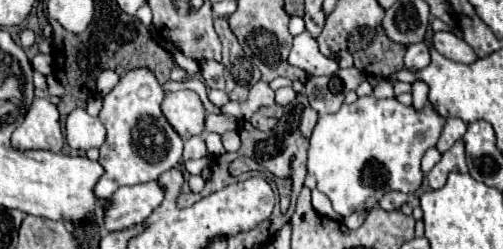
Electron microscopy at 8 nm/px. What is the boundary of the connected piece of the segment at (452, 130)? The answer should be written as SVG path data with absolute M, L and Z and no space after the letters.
M446 119L446 127L440 135L440 141L436 145L436 149L440 153L446 153L456 141L460 141L466 133L466 123L462 119Z

